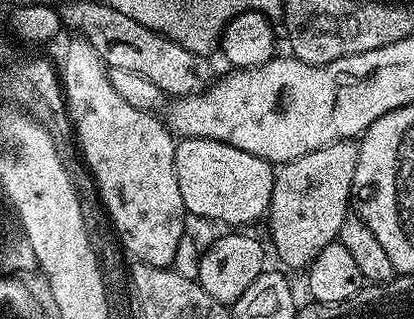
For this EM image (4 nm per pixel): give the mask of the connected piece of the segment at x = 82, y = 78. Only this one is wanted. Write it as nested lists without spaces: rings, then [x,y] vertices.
[[[75,39],[64,49],[64,69],[62,84],[68,115],[74,126],[74,135],[80,140],[80,149],[84,152],[84,161],[90,172],[96,176],[96,185],[100,188],[100,197],[108,208],[108,217],[124,244],[124,249],[137,262],[167,269],[175,262],[176,252],[181,241],[185,240],[184,217],[186,210],[182,203],[182,191],[178,191],[178,175],[174,171],[174,155],[177,142],[172,141],[173,134],[159,121],[159,116],[138,111],[130,107],[108,78],[109,68],[104,60],[83,39]]]

